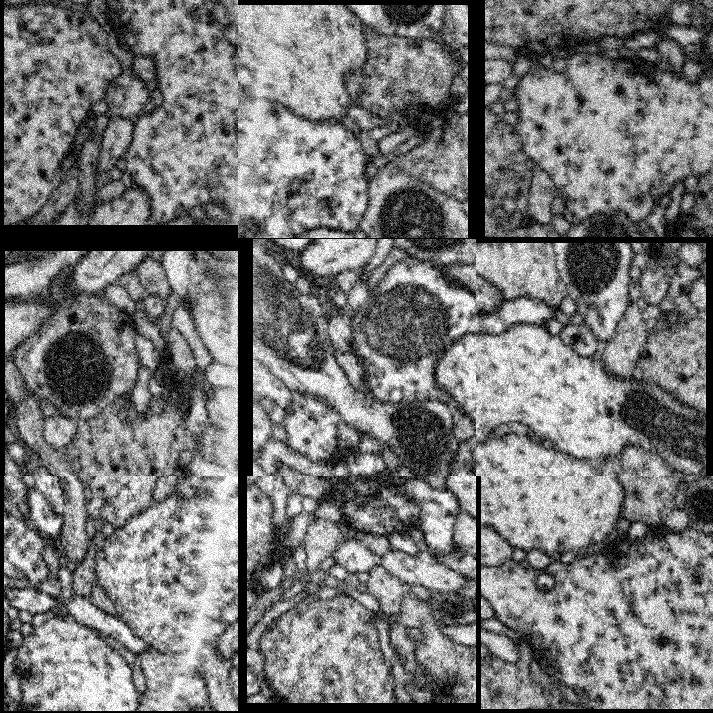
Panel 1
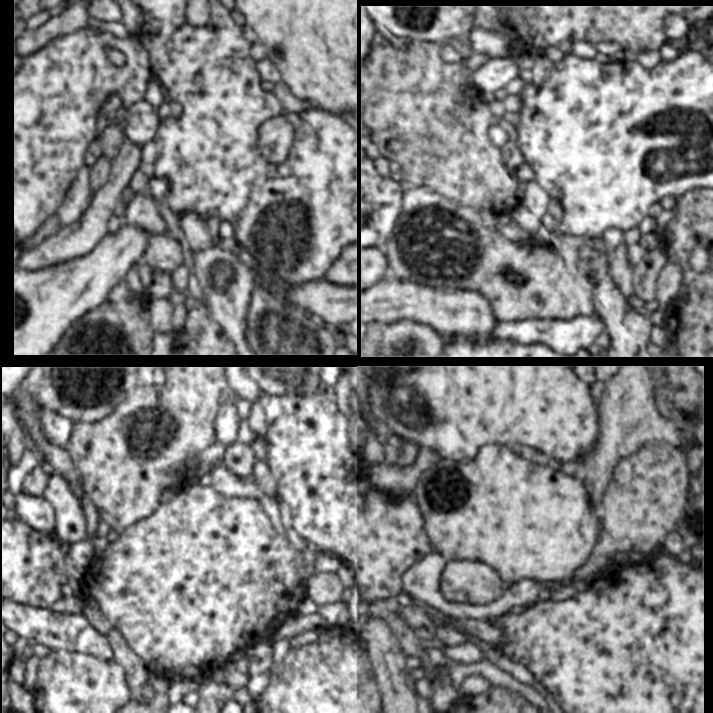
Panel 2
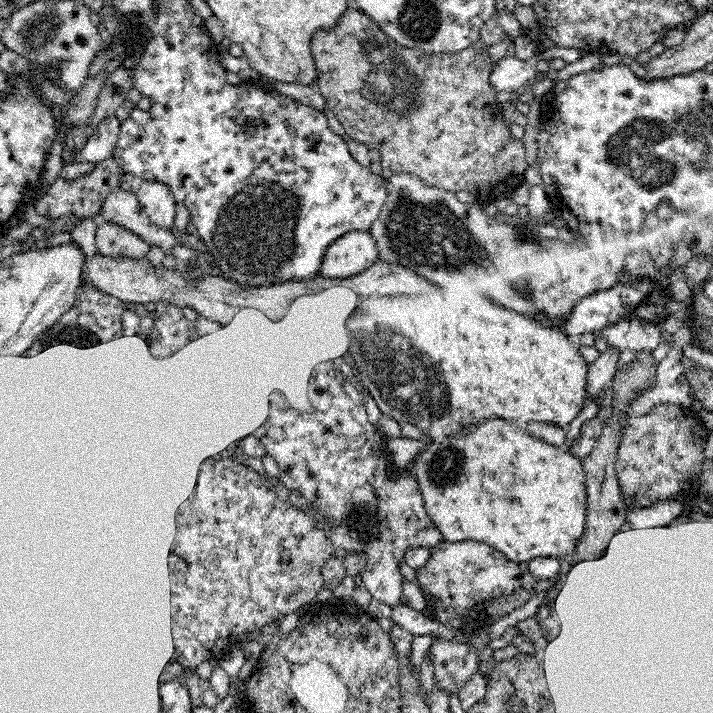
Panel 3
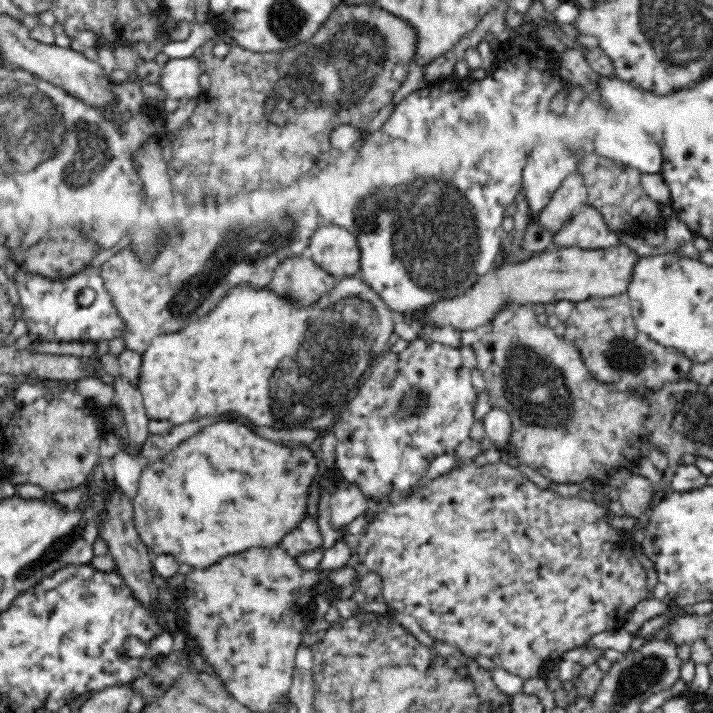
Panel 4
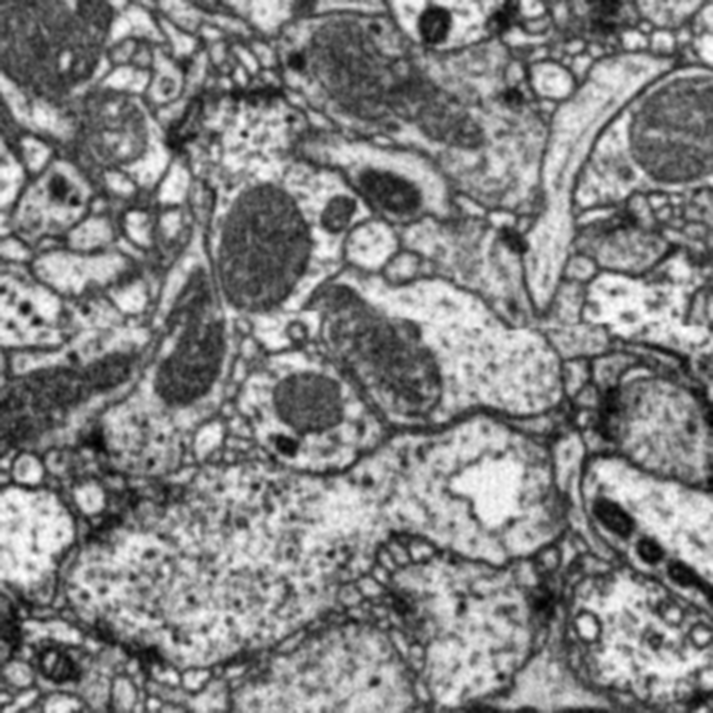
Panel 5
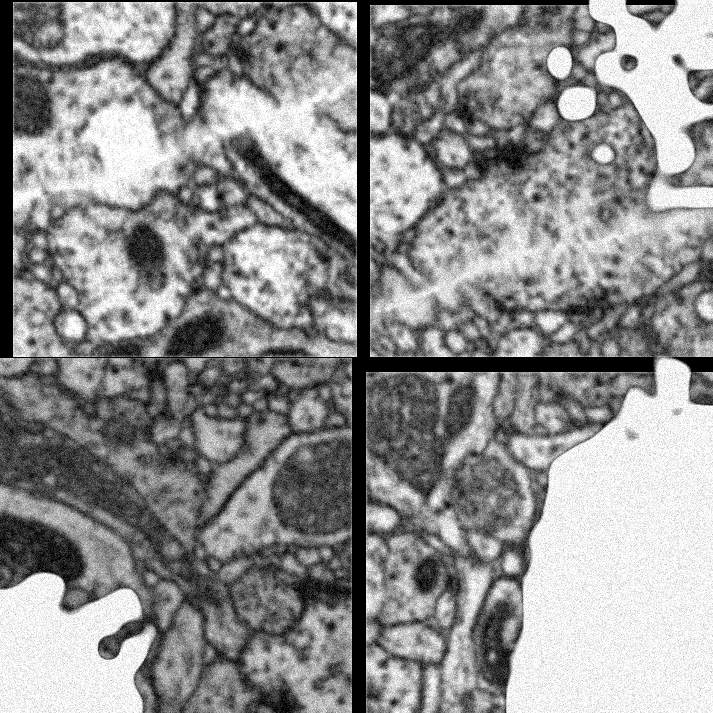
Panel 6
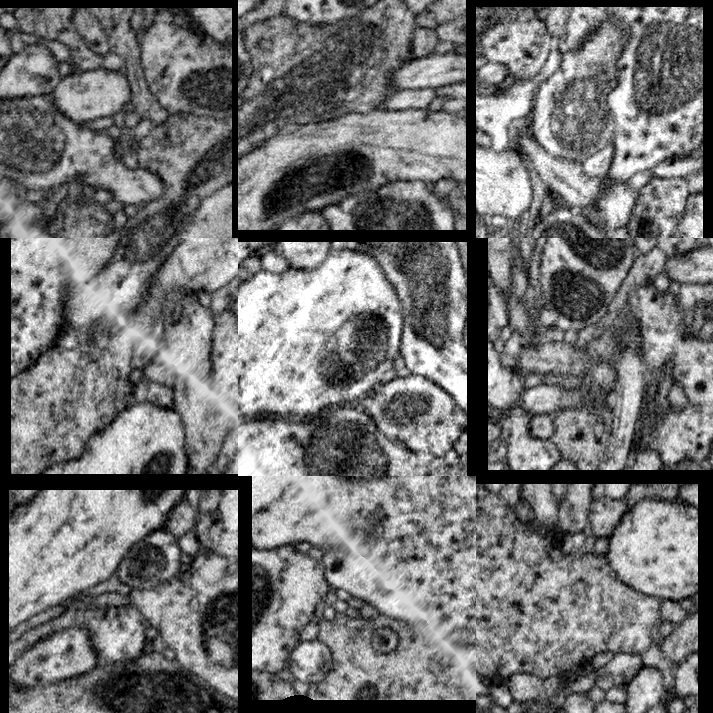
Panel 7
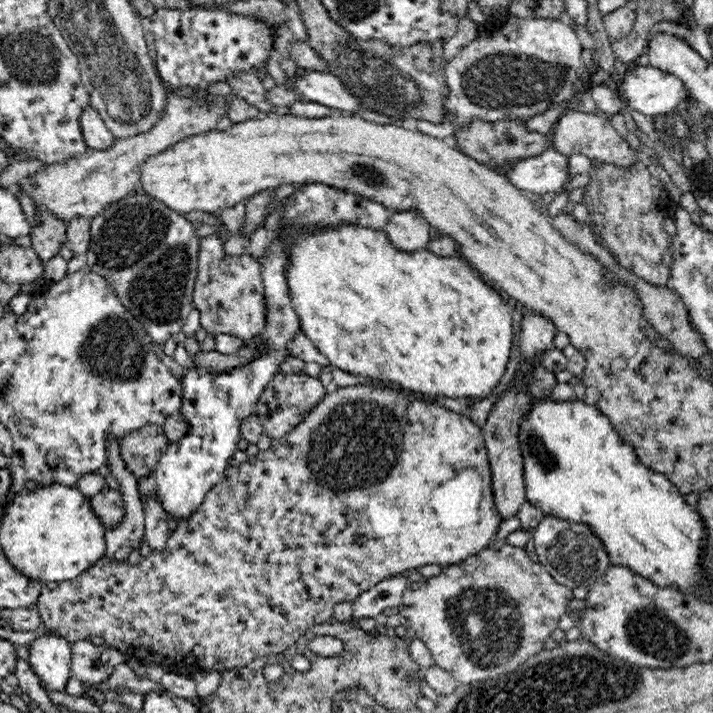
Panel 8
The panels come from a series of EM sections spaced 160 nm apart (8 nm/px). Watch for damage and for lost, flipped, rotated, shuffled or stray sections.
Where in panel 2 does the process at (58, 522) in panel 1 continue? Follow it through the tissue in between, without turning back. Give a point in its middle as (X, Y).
(36, 511)

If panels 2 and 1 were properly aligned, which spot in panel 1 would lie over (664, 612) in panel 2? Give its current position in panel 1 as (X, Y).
(672, 580)

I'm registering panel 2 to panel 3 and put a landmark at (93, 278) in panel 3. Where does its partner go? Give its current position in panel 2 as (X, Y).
(124, 283)

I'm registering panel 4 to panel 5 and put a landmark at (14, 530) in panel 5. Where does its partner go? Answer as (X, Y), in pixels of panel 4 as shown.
(703, 532)

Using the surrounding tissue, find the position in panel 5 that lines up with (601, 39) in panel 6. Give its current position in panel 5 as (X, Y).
(248, 388)

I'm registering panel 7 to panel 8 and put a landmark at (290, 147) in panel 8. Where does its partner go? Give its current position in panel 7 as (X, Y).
(417, 143)

